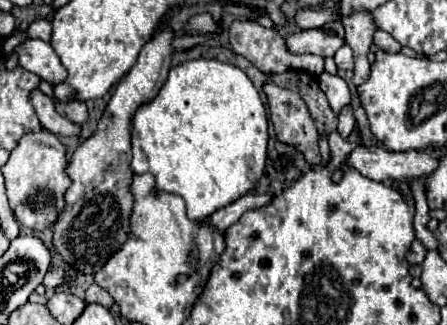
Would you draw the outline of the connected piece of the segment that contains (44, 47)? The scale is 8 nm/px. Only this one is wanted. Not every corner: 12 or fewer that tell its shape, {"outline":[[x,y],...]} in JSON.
{"outline":[[48,42],[16,48],[20,66],[56,86],[66,68]]}

